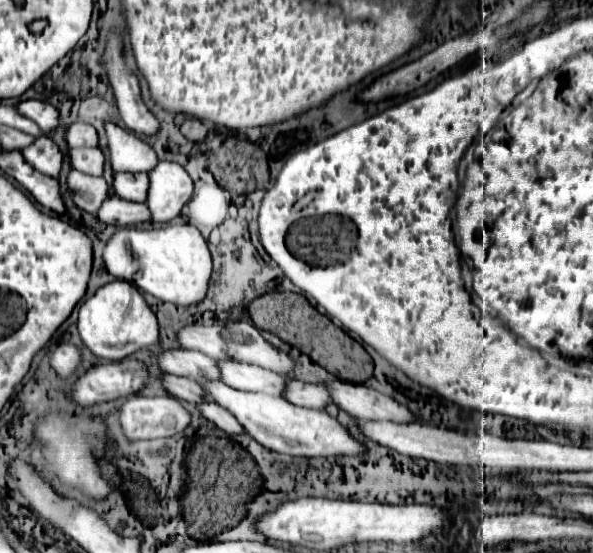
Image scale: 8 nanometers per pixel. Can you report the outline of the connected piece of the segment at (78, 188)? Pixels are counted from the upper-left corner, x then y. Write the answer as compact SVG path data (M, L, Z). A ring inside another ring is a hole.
M75 169L69 173L69 191L75 205L93 215L99 211L99 205L109 197L109 185L103 177L91 177Z

